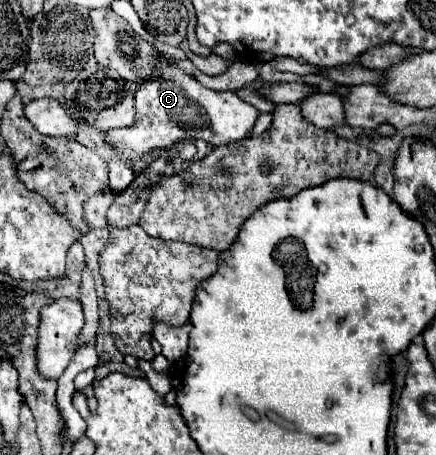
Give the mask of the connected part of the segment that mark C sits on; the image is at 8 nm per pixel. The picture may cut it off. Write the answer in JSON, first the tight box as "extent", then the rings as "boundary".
{"extent":[105,64,259,192],"boundary":[[[165,64],[165,68],[161,68],[161,72],[163,72],[161,78],[149,80],[149,82],[141,84],[141,88],[137,90],[135,124],[127,126],[127,128],[117,128],[117,130],[105,132],[105,140],[123,154],[123,160],[115,158],[107,164],[109,166],[109,184],[117,192],[123,192],[129,186],[129,182],[133,180],[133,172],[131,172],[129,164],[135,158],[143,156],[145,152],[153,150],[155,146],[173,146],[181,140],[195,140],[195,138],[203,138],[213,146],[233,144],[233,142],[249,138],[251,128],[255,126],[255,122],[259,118],[257,108],[253,108],[251,104],[247,104],[233,92],[213,92],[213,90],[197,84],[197,80],[193,80],[193,76],[187,76],[173,64]]]}

